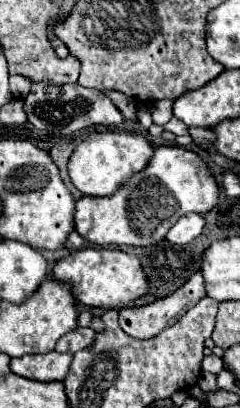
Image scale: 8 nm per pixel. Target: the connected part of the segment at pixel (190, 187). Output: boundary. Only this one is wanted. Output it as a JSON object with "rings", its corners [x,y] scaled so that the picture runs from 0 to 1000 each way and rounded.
{"rings":[[[663,358],[646,363],[638,387],[621,392],[613,412],[554,426],[538,446],[521,446],[479,475],[396,485],[396,480],[346,480],[313,500],[313,569],[354,583],[379,598],[404,598],[421,608],[438,603],[638,603],[663,598],[704,559],[771,525],[821,520],[854,525],[871,520],[913,485],[913,461],[871,422],[863,402],[796,368],[746,363],[746,358]]]}

